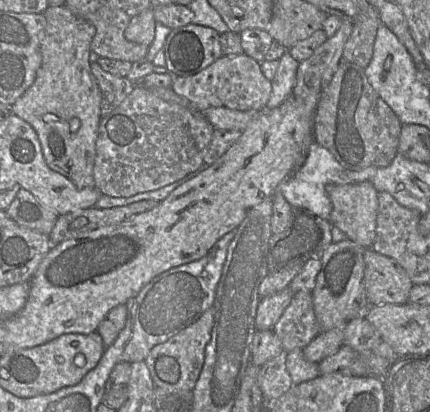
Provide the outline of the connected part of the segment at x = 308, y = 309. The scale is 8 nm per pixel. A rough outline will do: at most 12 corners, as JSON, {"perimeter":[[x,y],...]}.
{"perimeter":[[295,293],[273,331],[283,350],[320,333],[312,293]]}

